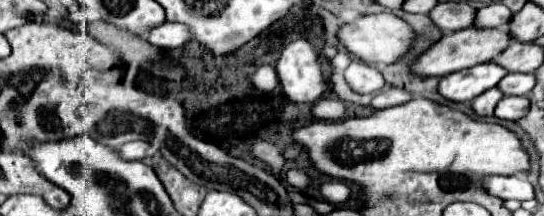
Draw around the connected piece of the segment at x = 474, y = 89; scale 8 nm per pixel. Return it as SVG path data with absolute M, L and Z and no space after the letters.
M483 63L471 69L461 69L441 79L439 95L453 103L469 103L487 89L495 87L503 75L507 75L507 71L495 63Z

